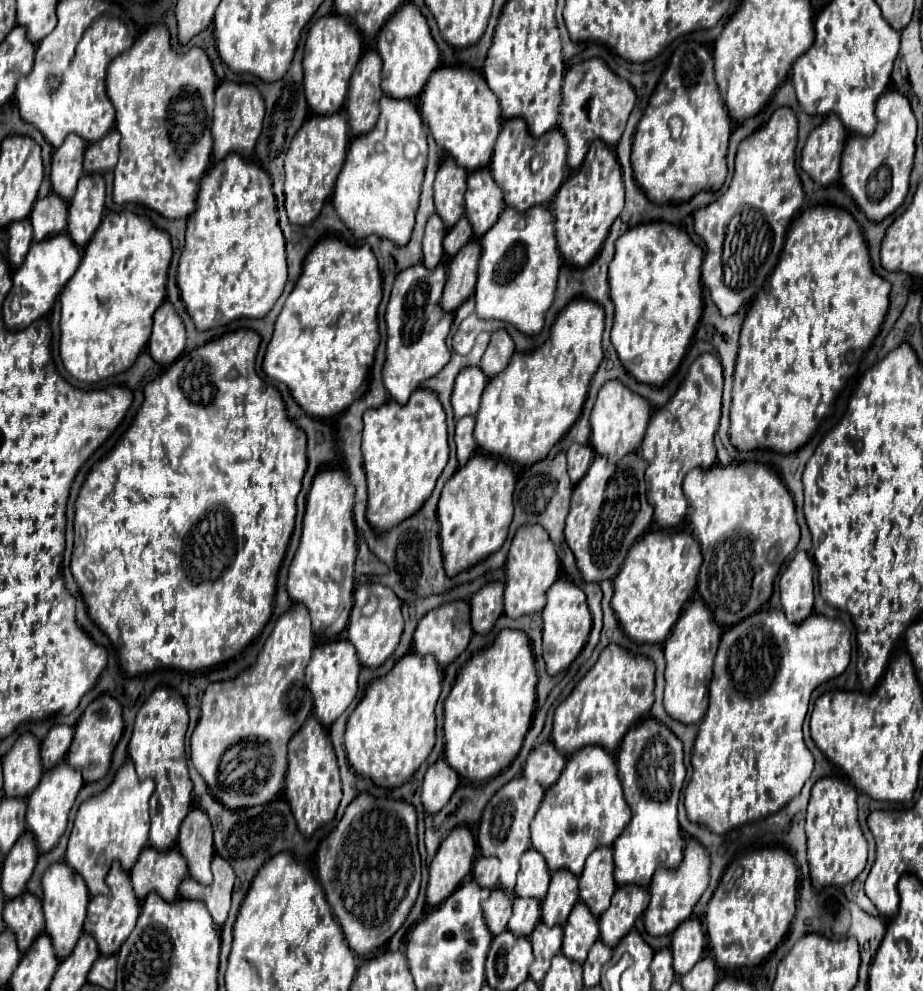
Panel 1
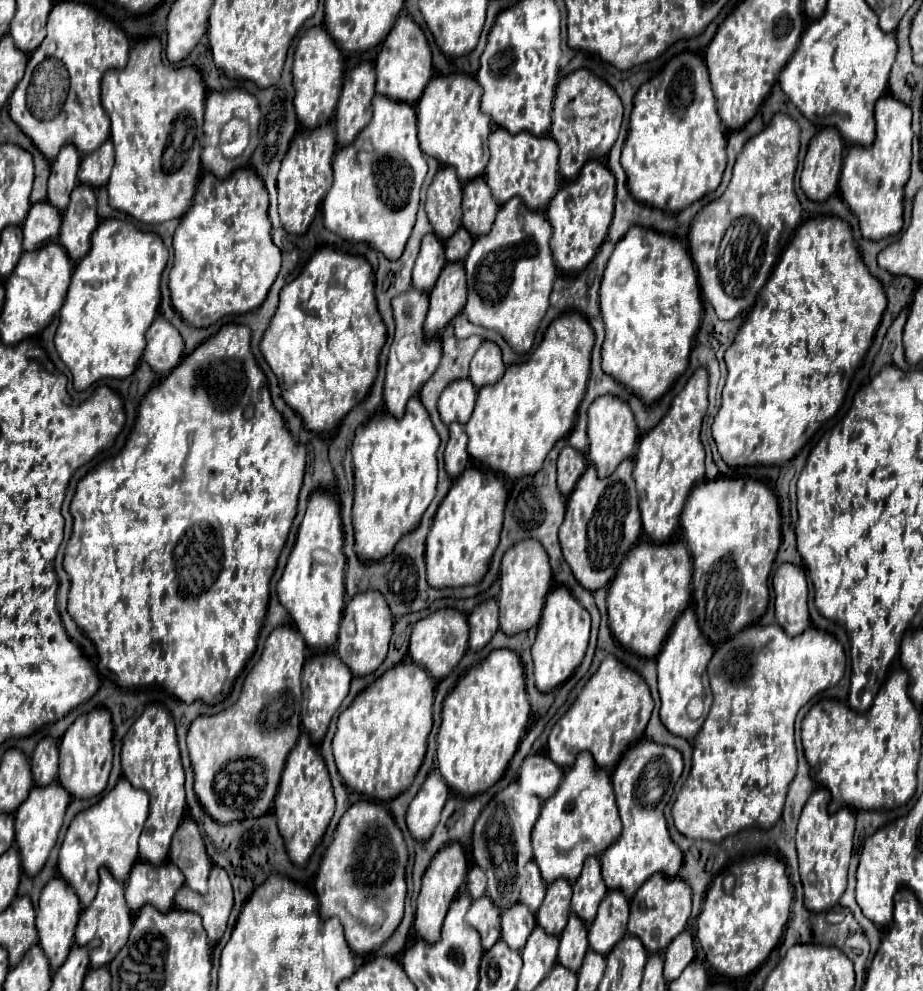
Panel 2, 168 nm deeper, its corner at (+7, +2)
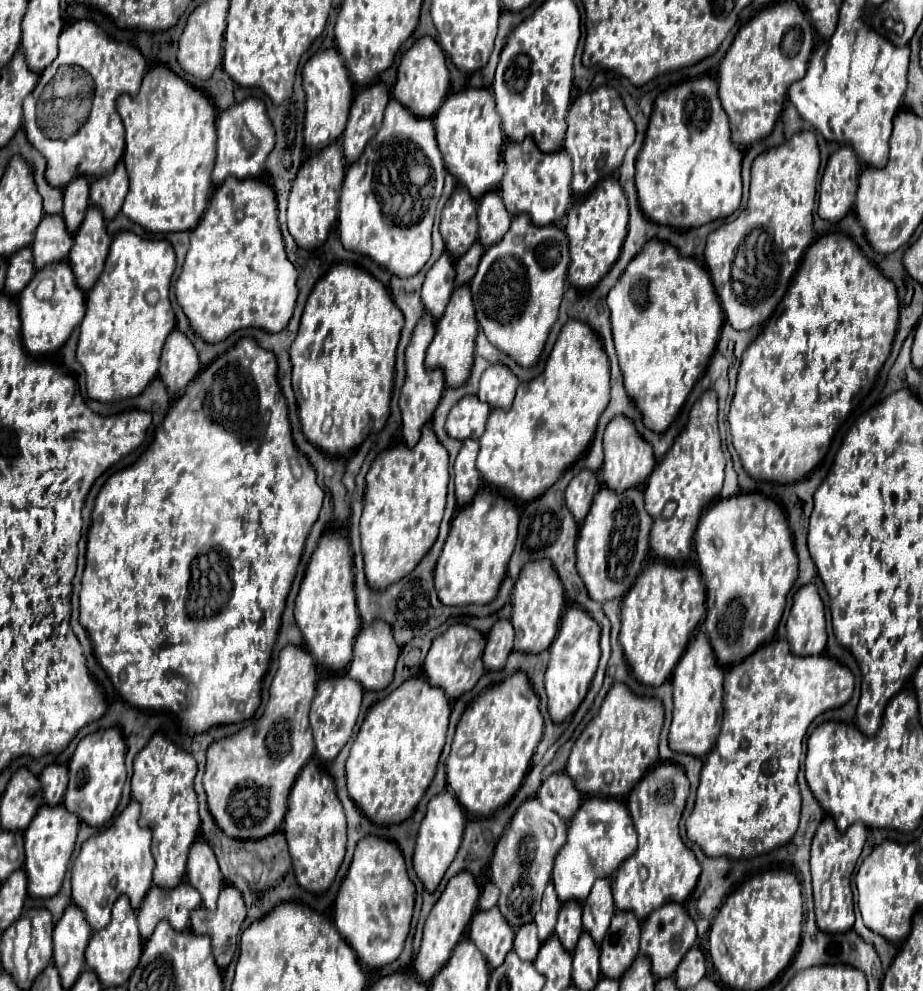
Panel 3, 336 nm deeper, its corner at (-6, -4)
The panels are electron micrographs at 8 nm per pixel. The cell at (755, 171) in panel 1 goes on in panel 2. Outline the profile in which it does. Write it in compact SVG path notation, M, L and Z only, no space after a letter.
M775 114L771 124L743 146L733 166L733 178L723 196L705 206L697 216L689 232L689 252L699 272L699 284L703 296L711 302L721 320L733 320L747 312L761 288L767 284L769 274L779 260L783 248L789 244L795 228L801 220L801 204L797 200L793 178L799 156L799 124L787 114Z

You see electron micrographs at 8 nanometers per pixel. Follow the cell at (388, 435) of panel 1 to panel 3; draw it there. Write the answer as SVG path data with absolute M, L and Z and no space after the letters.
M432 422L422 426L420 440L414 448L408 448L406 444L398 444L382 450L376 456L376 460L372 462L366 474L364 512L360 518L362 552L364 552L364 566L366 566L366 580L370 588L382 590L398 582L400 578L404 578L412 568L416 568L420 558L434 544L438 536L440 520L444 516L446 486L448 486L448 452L432 432Z

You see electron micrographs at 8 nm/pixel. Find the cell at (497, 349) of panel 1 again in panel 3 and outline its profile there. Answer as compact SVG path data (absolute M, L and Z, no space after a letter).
M492 364L486 368L486 372L480 378L478 398L482 402L488 402L492 408L508 410L512 406L518 384L520 380L512 374L508 366Z

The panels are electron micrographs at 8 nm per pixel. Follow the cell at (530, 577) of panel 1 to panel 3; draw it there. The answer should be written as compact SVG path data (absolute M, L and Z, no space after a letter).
M548 560L528 562L528 566L520 570L520 578L514 584L510 602L512 602L512 626L516 630L514 648L532 654L546 650L558 632L558 622L564 610L564 588L560 586L560 576L552 568L552 562Z

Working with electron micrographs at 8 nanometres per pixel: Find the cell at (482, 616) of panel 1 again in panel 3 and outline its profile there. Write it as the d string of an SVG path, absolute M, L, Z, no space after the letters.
M498 620L492 630L486 634L486 650L484 650L484 666L488 670L502 670L506 664L506 656L512 650L514 628L510 620Z

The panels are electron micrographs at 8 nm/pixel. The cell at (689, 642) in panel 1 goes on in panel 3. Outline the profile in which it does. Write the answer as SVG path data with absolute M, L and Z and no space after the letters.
M696 634L672 672L674 716L668 736L672 750L694 754L698 758L704 758L710 752L712 744L720 734L720 722L724 714L722 680L724 672L716 662L716 656L712 654L712 648L708 646L708 638L704 634Z

